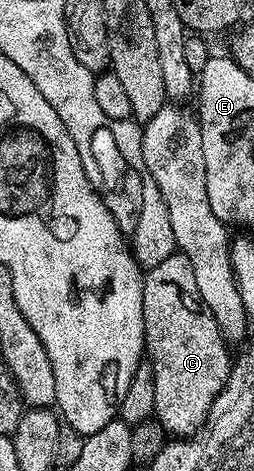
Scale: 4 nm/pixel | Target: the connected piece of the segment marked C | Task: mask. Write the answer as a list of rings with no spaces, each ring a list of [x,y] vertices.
[[[173,252],[145,273],[142,288],[144,345],[146,358],[154,372],[154,417],[162,424],[165,435],[186,438],[196,433],[208,419],[214,400],[222,392],[230,369],[229,343],[224,341],[218,320],[206,308],[194,284],[194,268],[185,254]]]

